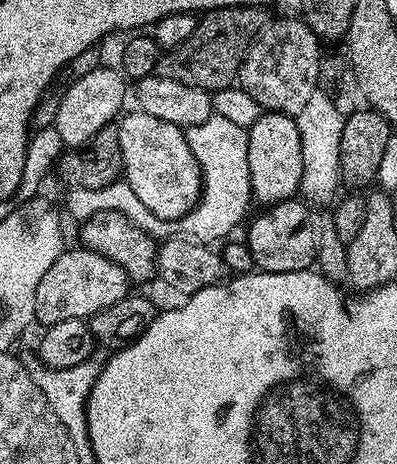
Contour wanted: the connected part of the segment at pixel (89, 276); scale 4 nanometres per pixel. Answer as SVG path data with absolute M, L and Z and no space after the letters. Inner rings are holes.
M75 247L61 252L54 266L46 270L42 282L38 282L38 292L34 294L37 325L47 326L67 320L87 321L94 314L106 310L106 306L114 306L114 302L129 295L130 281L117 264L88 248Z

